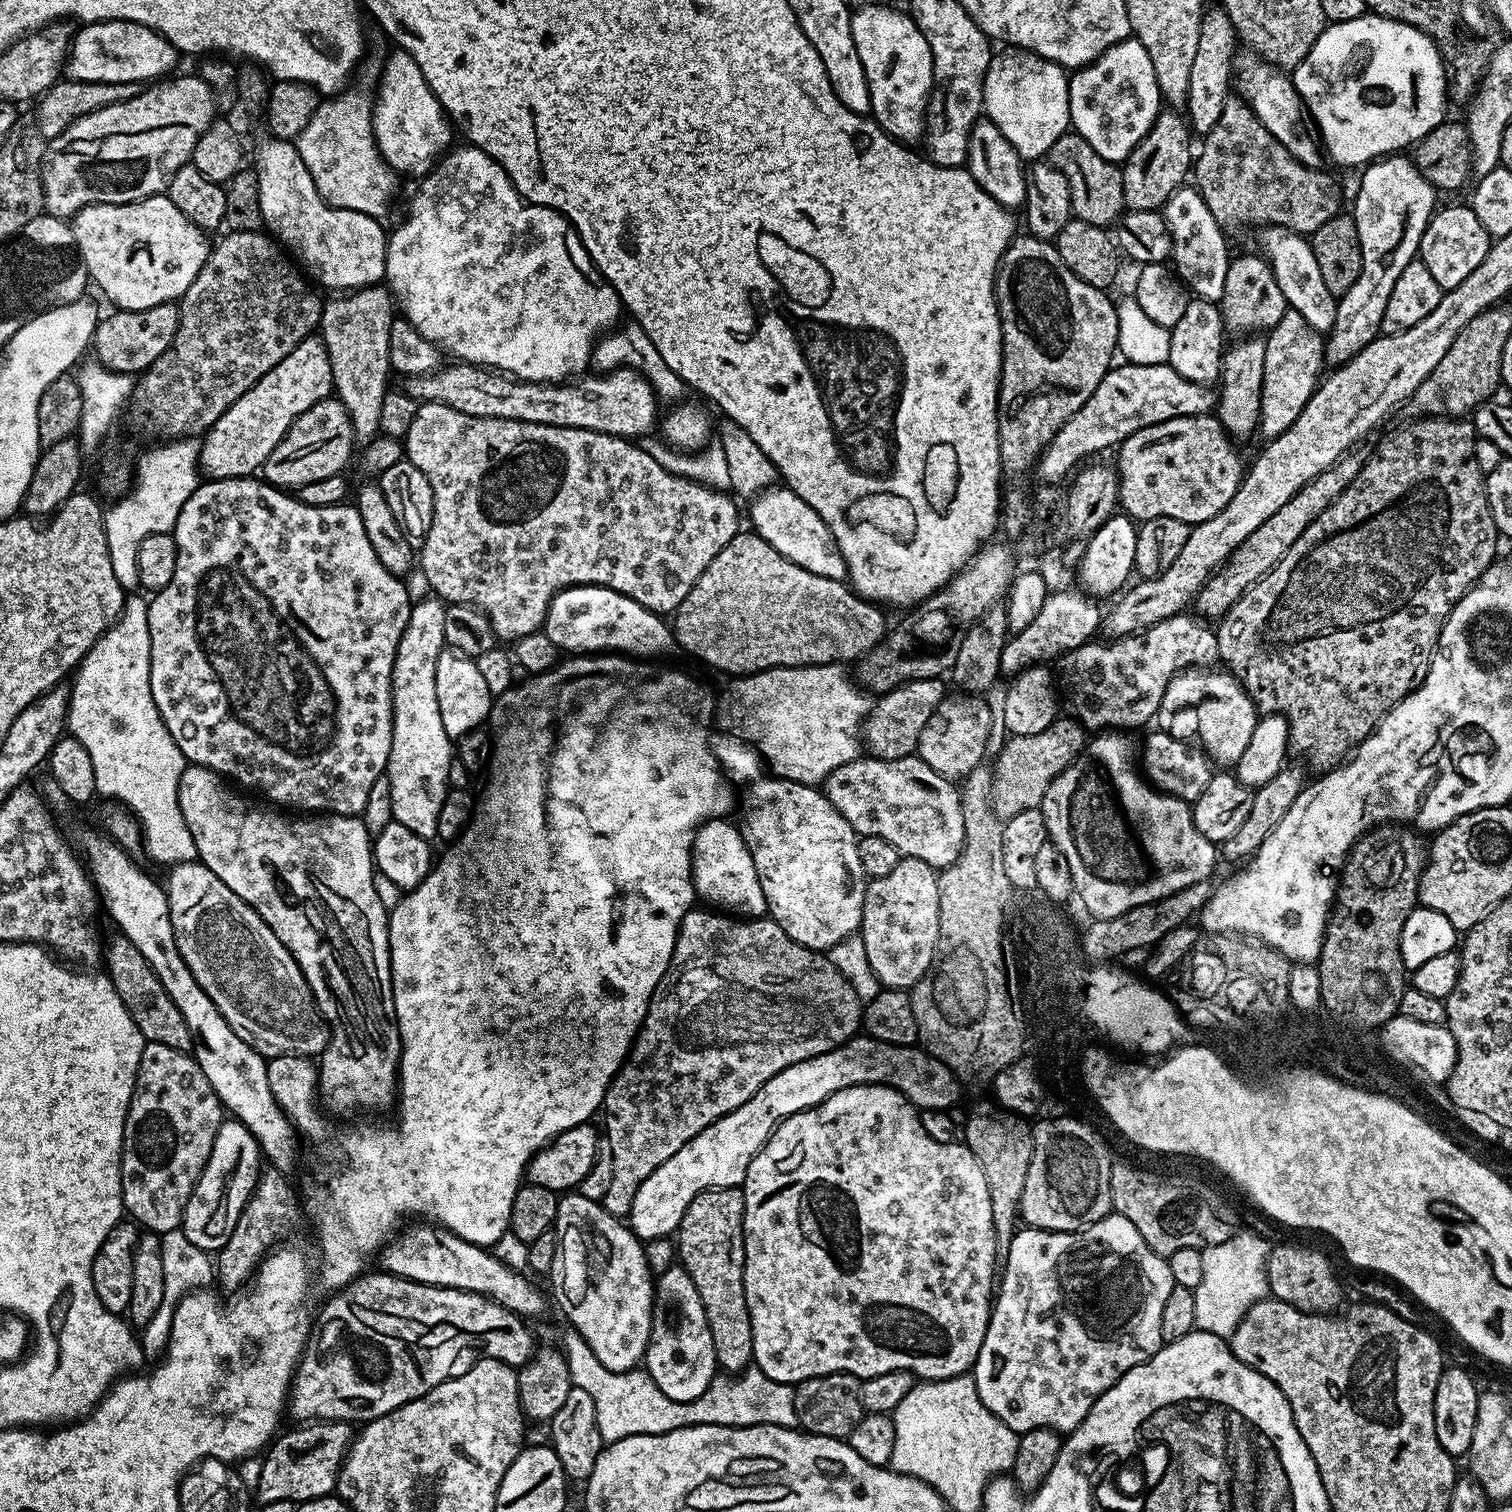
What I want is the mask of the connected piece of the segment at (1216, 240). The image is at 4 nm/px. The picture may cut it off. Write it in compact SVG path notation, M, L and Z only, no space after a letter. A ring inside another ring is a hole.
M1182 186L1168 199L1162 209L1172 242L1171 261L1178 278L1199 299L1217 303L1226 284L1226 271L1232 259L1220 224L1210 213L1199 191Z

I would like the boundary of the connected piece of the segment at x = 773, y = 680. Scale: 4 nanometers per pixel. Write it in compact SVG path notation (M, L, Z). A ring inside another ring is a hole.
M813 664L811 668L771 668L735 677L728 688L724 709L721 712L719 709L718 735L714 740L716 758L723 771L733 781L755 782L767 774L777 780L816 786L827 781L828 776L843 764L857 759L862 752L861 736L870 711L870 696L842 669L840 664Z

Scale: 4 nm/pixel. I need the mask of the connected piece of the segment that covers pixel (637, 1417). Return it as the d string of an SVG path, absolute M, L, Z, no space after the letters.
M590 1346L584 1348L584 1385L580 1387L594 1398L594 1414L598 1414L598 1430L605 1442L630 1438L634 1434L666 1434L686 1426L730 1426L749 1428L759 1424L777 1424L783 1428L796 1428L794 1414L795 1387L779 1384L766 1378L762 1370L752 1366L743 1374L717 1375L698 1398L678 1402L666 1398L652 1377L644 1370L611 1372L594 1358Z

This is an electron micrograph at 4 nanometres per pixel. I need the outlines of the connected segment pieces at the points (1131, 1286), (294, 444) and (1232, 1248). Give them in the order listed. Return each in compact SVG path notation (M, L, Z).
M1109 1214L1098 1222L1080 1232L1047 1232L1044 1228L1021 1227L1016 1237L1010 1242L1010 1250L1002 1264L1002 1275L998 1280L998 1291L994 1296L992 1317L986 1330L986 1338L982 1342L982 1350L978 1350L978 1358L970 1369L970 1375L975 1378L978 1386L978 1398L1010 1430L1017 1434L1053 1428L1055 1432L1067 1434L1080 1425L1086 1414L1094 1406L1094 1402L1110 1386L1114 1386L1134 1366L1146 1362L1162 1347L1162 1309L1166 1306L1166 1298L1172 1289L1172 1275L1167 1259L1159 1256L1134 1230L1134 1222L1115 1214Z
M335 398L323 400L314 406L310 406L310 410L303 412L288 427L288 432L278 442L278 446L274 446L274 450L270 450L270 458L266 458L262 469L263 479L281 490L297 490L306 483L321 482L322 479L341 475L345 471L343 468L347 466L348 459L351 456L353 459L354 448L352 452L352 444L354 445L352 423L342 406L342 402Z
M1237 1231L1226 1242L1202 1251L1202 1282L1194 1289L1194 1318L1197 1329L1221 1338L1231 1338L1238 1322L1259 1300L1269 1295L1266 1264L1270 1244L1252 1232Z

